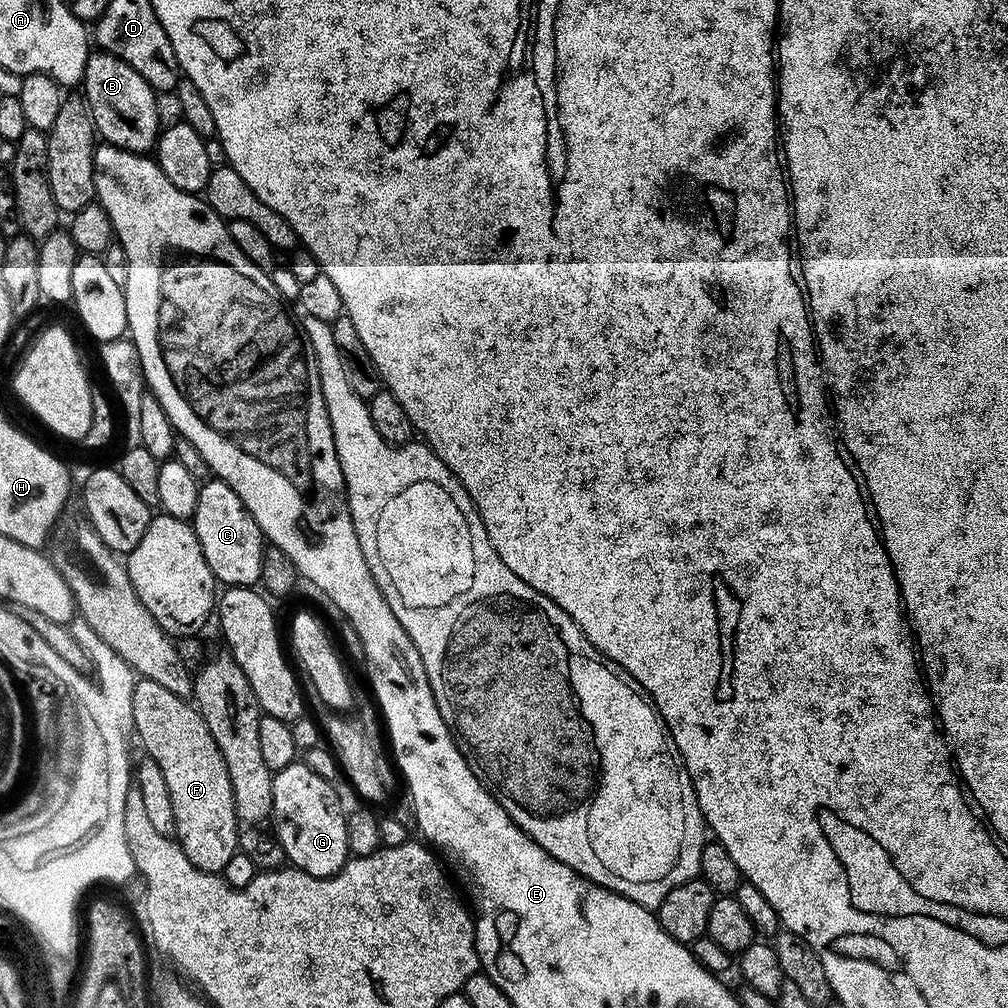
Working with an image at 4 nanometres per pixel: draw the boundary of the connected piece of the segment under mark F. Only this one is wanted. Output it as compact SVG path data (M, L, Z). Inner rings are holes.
M137 679L133 694L133 726L135 739L140 739L143 751L158 762L162 778L166 778L173 803L174 836L180 849L198 870L223 873L223 868L232 860L232 851L235 853L238 848L234 794L218 742L214 742L195 703L178 694L170 694L170 690L158 682Z

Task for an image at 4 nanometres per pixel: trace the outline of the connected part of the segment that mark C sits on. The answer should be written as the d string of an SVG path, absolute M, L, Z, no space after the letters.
M208 478L199 485L197 508L190 523L202 546L202 558L210 566L212 575L221 585L233 588L251 588L259 585L262 574L262 558L266 547L264 531L254 522L246 510L242 498L228 488L225 480Z

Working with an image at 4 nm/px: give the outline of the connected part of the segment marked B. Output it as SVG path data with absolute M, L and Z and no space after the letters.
M96 50L89 55L82 79L82 95L92 116L95 135L103 143L127 152L151 153L162 131L162 123L160 108L156 105L157 93L148 85L146 78L142 78L138 70L126 66L126 62L118 57Z

